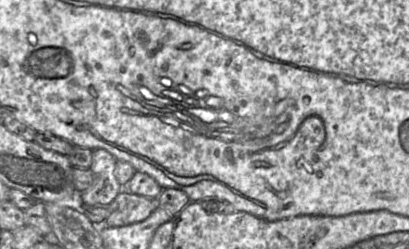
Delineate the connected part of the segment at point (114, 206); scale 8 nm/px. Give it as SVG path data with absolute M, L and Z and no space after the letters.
M122 189L107 206L108 216L104 225L119 227L141 222L148 218L158 206L157 198L149 198Z

